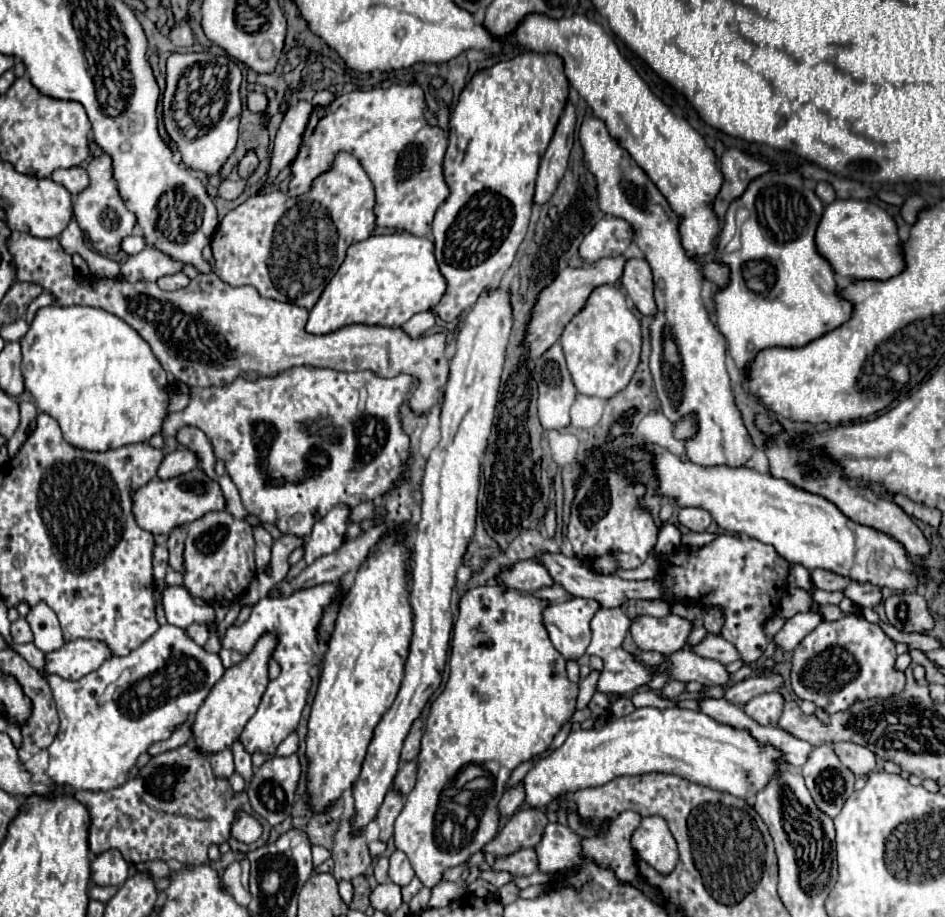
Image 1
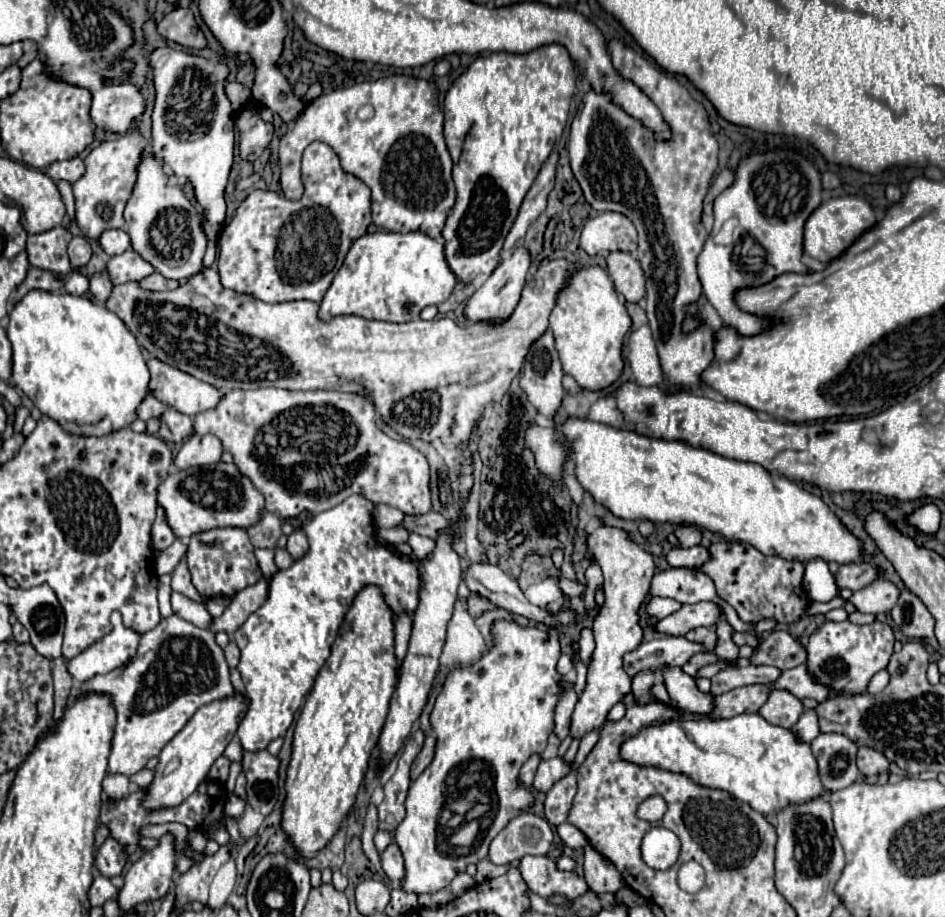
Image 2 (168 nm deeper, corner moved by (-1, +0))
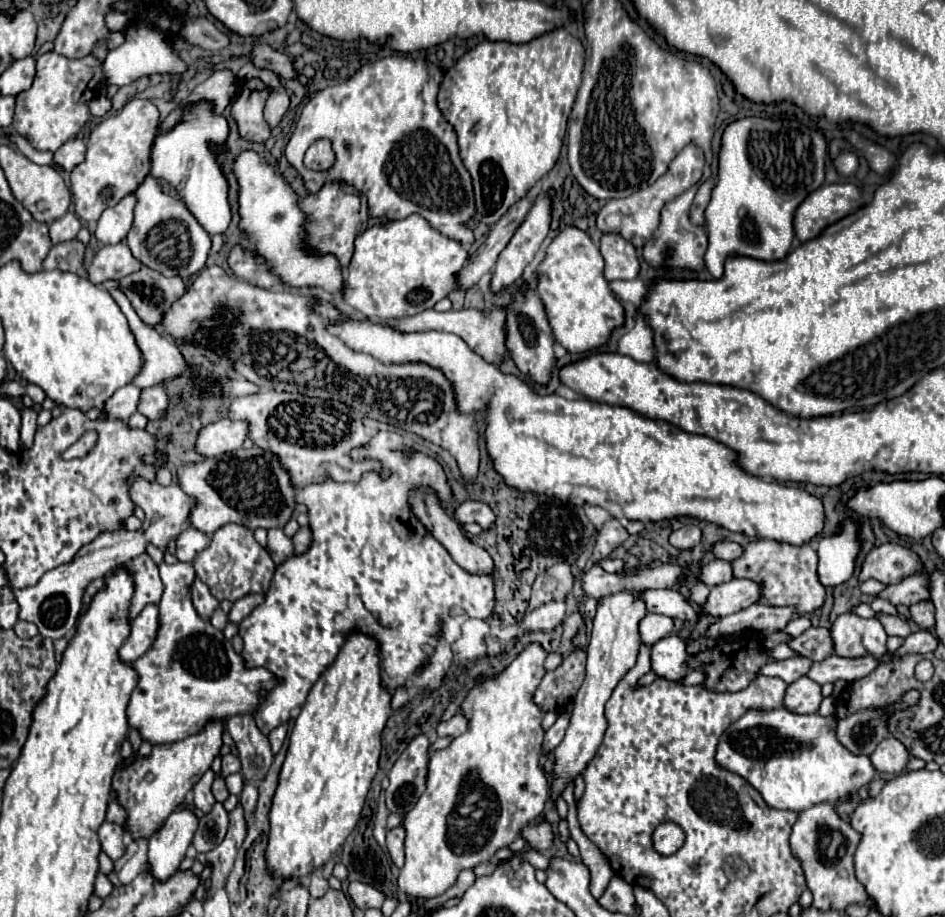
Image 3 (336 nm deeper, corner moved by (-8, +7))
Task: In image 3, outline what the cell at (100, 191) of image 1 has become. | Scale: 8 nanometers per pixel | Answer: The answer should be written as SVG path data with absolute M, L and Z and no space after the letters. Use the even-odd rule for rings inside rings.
M131 99L119 113L103 119L87 139L85 161L71 171L71 193L75 213L81 221L93 223L103 209L133 193L151 169L151 147L157 137L159 111L149 99Z

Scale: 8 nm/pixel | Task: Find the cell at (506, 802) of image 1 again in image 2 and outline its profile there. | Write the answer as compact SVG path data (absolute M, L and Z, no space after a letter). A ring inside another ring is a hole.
M536 754L536 756L532 756L522 768L520 768L520 784L524 786L524 788L530 788L532 786L532 780L534 780L534 774L536 774L536 768L538 768L538 762L540 762L542 758Z

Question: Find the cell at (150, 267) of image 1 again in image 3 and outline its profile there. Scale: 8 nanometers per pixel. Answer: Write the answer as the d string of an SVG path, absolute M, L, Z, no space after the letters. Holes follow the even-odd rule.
M125 241L117 243L117 245L103 245L91 265L87 267L87 279L93 285L103 285L109 279L121 279L133 271L137 271L141 267L141 263L131 255L129 247Z

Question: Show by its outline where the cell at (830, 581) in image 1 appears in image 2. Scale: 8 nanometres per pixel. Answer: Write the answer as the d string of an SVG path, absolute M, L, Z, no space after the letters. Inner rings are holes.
M870 562L842 564L842 566L838 566L838 570L834 572L834 578L836 578L838 588L850 588L852 592L868 586L876 576L878 576L878 570L876 570L876 566L870 564Z

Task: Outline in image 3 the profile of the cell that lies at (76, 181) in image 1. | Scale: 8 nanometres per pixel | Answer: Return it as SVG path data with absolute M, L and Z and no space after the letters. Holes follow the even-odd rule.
M75 137L75 139L69 139L65 145L61 145L55 155L53 155L53 161L57 165L61 165L65 171L71 171L75 165L79 165L81 161L85 159L85 143Z

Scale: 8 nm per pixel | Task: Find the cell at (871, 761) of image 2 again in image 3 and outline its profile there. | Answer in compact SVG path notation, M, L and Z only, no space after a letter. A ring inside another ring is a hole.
M889 737L881 741L871 755L871 761L879 773L889 773L889 775L899 775L907 769L909 763L909 751L901 741L895 737Z

